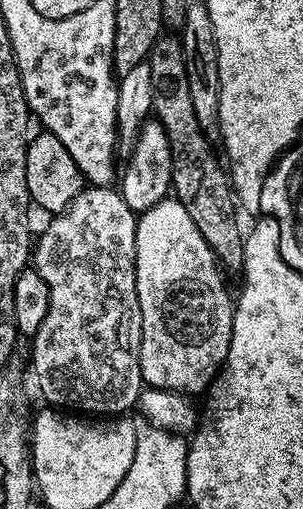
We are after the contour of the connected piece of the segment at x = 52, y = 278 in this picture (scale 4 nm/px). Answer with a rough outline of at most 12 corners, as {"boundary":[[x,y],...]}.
{"boundary":[[92,185],[34,241],[49,406],[139,402],[137,214]]}

